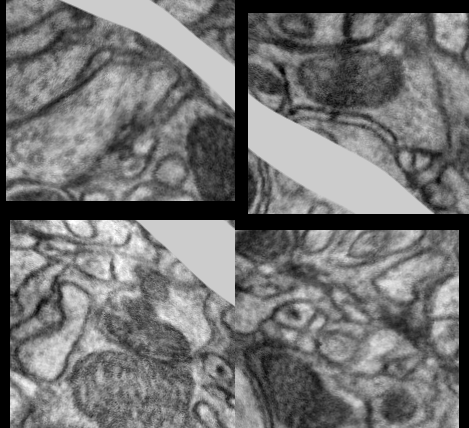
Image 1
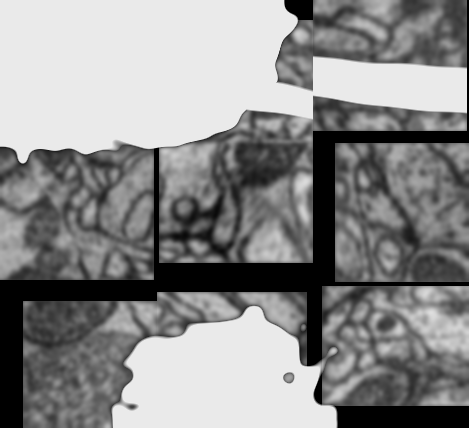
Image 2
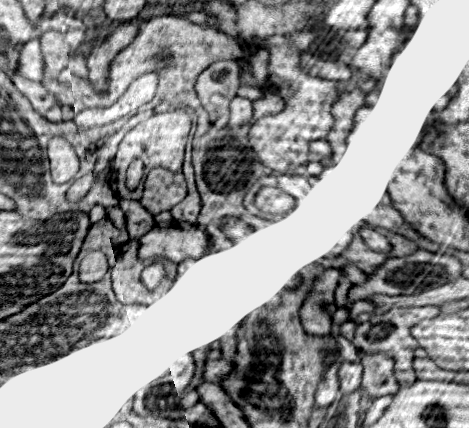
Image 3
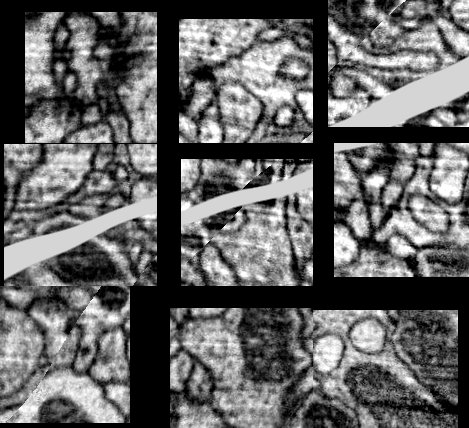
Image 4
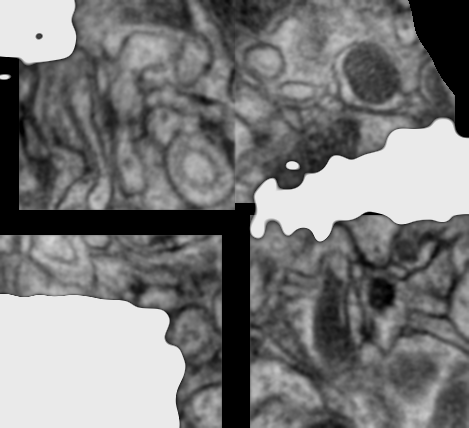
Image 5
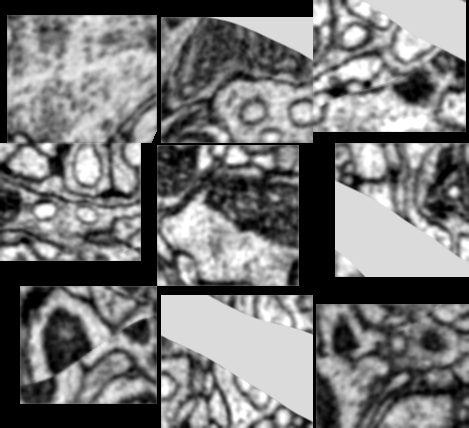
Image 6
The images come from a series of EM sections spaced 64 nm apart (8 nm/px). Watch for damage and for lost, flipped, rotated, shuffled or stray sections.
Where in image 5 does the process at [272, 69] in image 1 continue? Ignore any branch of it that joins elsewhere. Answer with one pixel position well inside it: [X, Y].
[115, 272]

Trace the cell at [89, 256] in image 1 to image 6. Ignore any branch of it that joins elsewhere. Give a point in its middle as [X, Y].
[217, 407]

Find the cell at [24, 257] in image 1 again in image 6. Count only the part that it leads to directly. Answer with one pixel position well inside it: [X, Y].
[33, 165]

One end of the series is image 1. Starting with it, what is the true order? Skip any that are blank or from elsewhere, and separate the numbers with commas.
1, 2, 3, 4, 5, 6

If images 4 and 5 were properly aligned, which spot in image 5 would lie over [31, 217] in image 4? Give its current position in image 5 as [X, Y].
[327, 393]

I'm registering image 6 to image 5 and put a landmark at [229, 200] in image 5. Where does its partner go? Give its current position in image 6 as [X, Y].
[79, 198]

